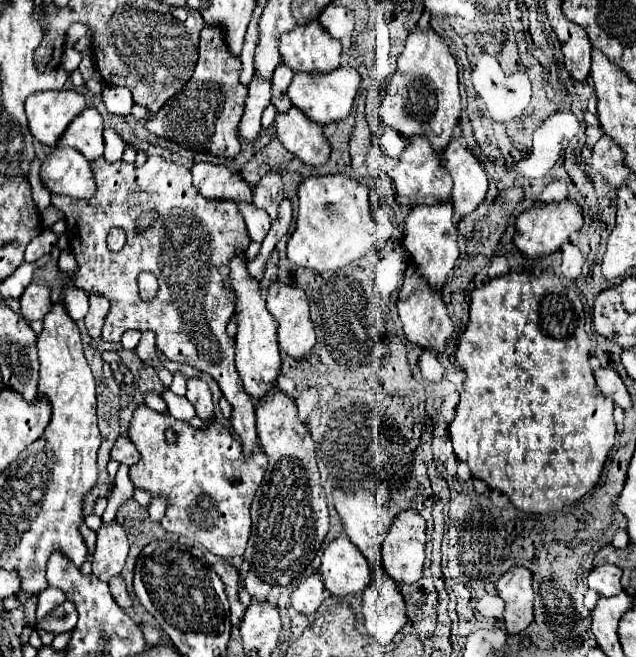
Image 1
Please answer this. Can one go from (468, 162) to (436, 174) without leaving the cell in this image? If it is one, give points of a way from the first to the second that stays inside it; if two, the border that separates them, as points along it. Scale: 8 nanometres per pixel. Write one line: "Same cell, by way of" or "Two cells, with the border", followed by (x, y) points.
Two cells, with the border (440, 154), (439, 158), (441, 159), (442, 165), (446, 168), (446, 171), (450, 173), (453, 179), (451, 200)

